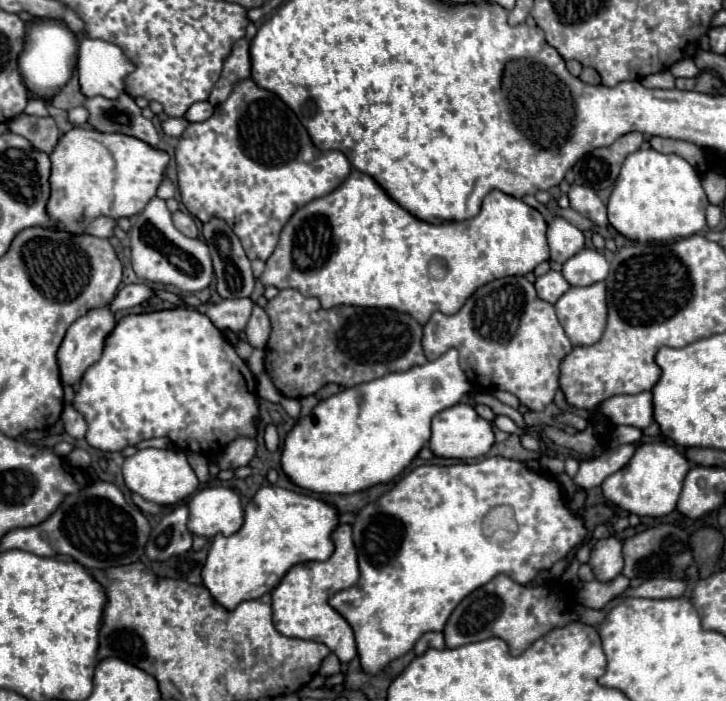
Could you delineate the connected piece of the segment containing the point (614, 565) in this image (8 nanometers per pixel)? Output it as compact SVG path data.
M616 536L600 539L592 547L590 552L590 566L594 568L594 574L598 580L606 582L622 571L622 548L621 540Z

